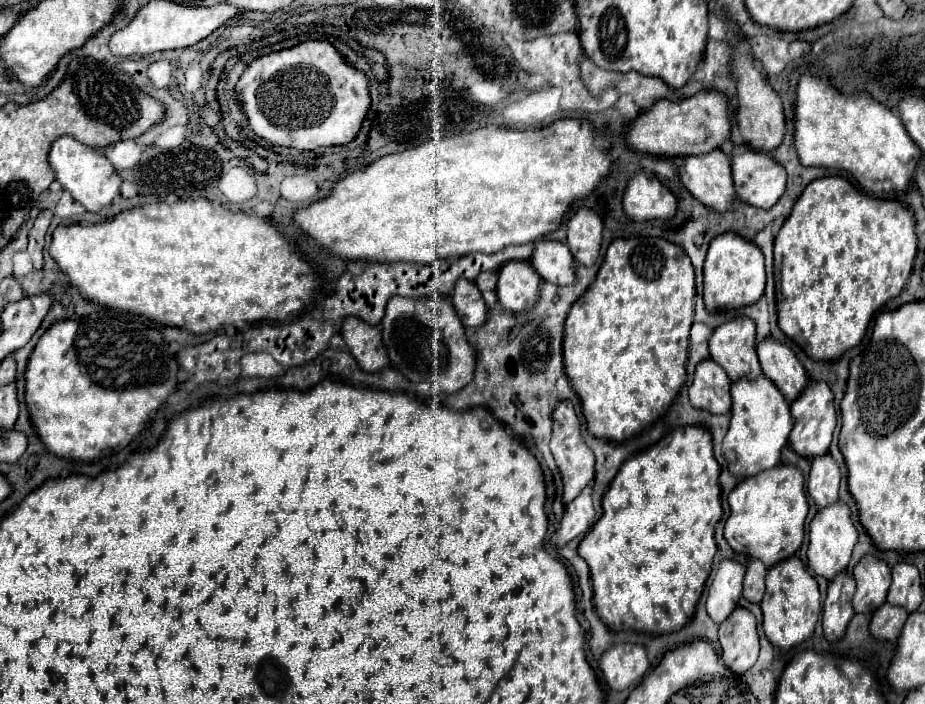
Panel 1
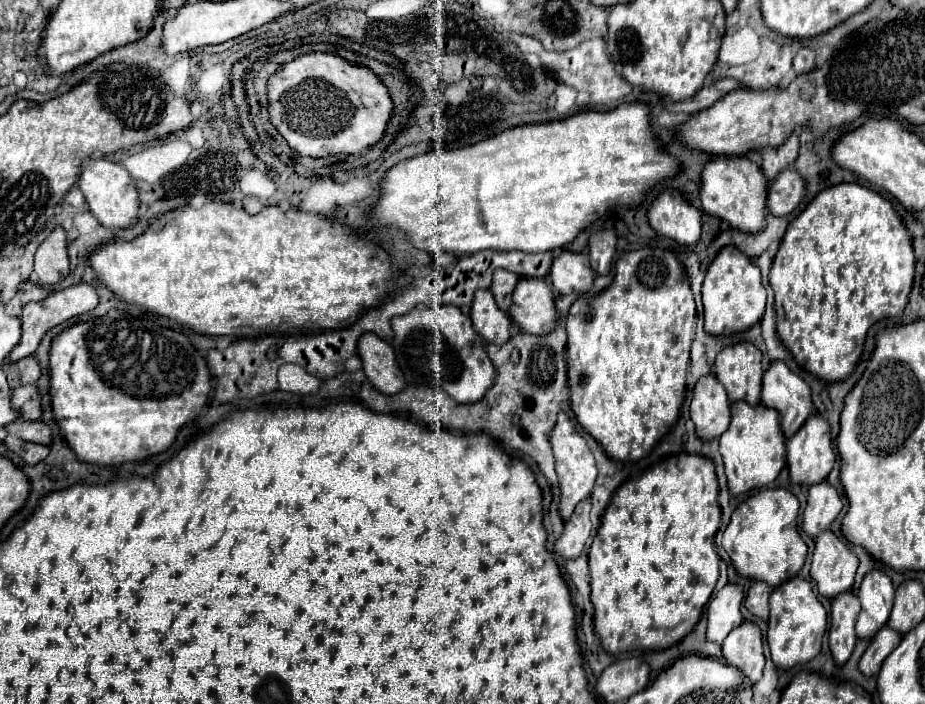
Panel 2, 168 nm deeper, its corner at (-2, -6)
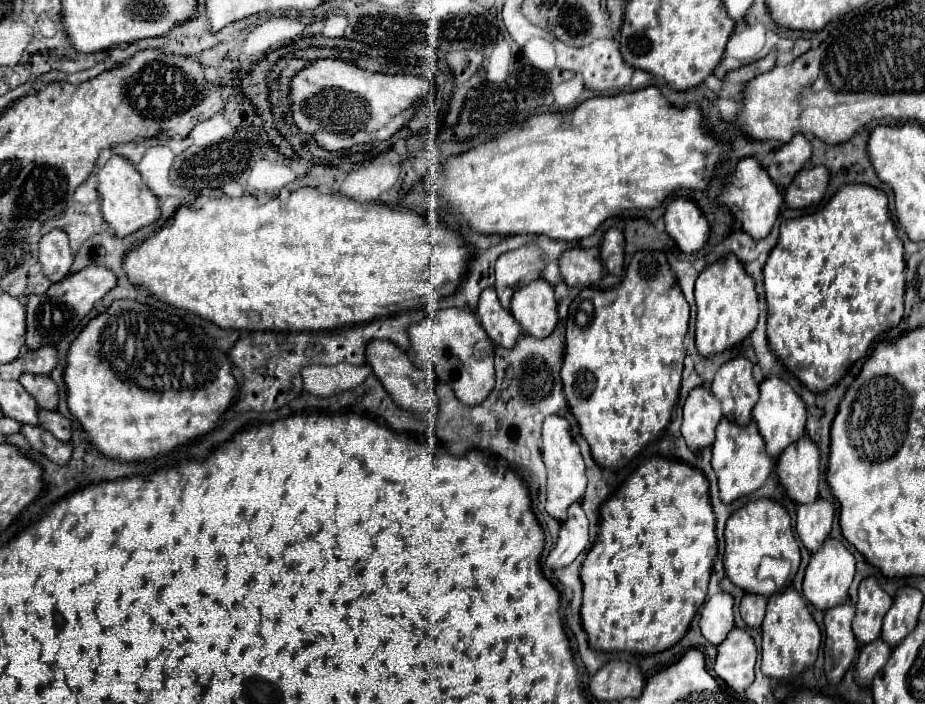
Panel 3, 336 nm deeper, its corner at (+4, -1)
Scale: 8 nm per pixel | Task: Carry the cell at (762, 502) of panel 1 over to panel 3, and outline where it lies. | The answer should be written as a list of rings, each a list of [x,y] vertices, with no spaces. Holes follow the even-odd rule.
[[[770,498],[754,500],[754,502],[748,502],[746,506],[738,508],[726,522],[724,540],[726,540],[726,548],[724,548],[726,574],[744,592],[756,592],[756,594],[768,598],[778,590],[774,580],[770,580],[770,578],[758,580],[758,576],[756,576],[760,560],[764,556],[790,560],[792,572],[796,572],[800,566],[800,548],[798,548],[798,542],[796,542],[792,526],[790,526],[790,516],[788,516],[786,508],[776,500],[770,500]]]

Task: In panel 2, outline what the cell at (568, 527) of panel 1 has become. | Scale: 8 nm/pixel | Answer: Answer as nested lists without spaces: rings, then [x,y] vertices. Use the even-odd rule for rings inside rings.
[[[584,499],[582,503],[578,503],[578,507],[574,509],[574,515],[564,523],[564,533],[562,537],[556,541],[554,551],[564,557],[564,559],[576,559],[580,557],[586,539],[590,537],[590,499]]]

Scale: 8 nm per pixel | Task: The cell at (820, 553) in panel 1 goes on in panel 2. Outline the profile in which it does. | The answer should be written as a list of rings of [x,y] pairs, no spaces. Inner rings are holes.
[[[832,531],[818,535],[810,575],[816,581],[822,597],[834,599],[840,593],[850,591],[856,569],[858,557],[848,549],[846,543],[842,543]]]

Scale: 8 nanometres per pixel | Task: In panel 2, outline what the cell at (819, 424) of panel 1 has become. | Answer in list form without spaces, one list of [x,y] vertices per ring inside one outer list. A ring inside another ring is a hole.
[[[814,413],[802,429],[786,441],[788,471],[794,485],[814,485],[826,481],[834,467],[834,451],[828,423]]]

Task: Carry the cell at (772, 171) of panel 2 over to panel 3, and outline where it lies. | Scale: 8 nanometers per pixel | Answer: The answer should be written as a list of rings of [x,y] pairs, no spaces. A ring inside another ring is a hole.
[[[796,134],[788,144],[778,146],[770,154],[770,164],[766,166],[766,172],[776,186],[784,188],[792,182],[796,172],[802,170],[810,154],[812,154],[810,140],[804,134]]]

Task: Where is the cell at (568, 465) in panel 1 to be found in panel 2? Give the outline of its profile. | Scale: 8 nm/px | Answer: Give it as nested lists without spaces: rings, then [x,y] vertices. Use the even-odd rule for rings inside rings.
[[[562,411],[558,413],[558,421],[550,433],[550,447],[552,447],[554,459],[556,459],[556,473],[558,473],[560,491],[562,491],[562,497],[558,503],[558,513],[566,521],[574,513],[574,507],[582,499],[590,497],[590,493],[594,489],[594,481],[596,481],[596,463],[594,463],[594,455],[588,449],[586,441],[580,437],[580,433],[576,433],[568,415]]]

